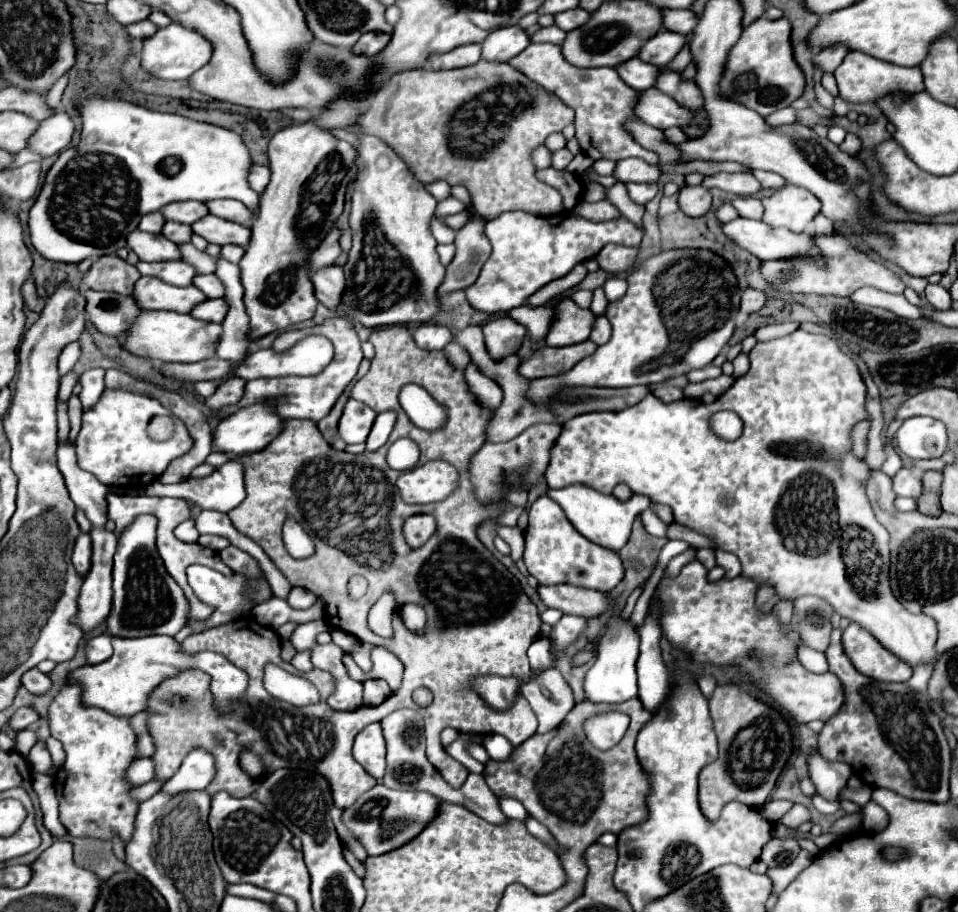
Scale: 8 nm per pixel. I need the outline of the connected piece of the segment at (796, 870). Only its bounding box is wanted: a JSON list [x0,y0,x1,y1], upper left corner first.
[766,849,812,894]

